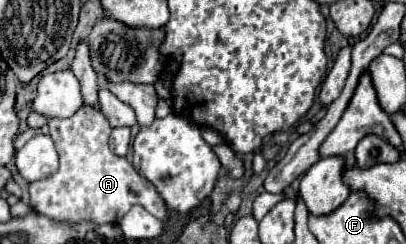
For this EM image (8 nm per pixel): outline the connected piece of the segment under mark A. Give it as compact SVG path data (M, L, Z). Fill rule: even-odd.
M83 105L73 117L49 119L49 129L61 163L57 173L29 185L31 207L35 211L57 221L89 221L97 225L117 223L133 205L143 205L161 221L171 215L153 183L141 177L125 157L111 153L107 145L111 125L101 111Z

